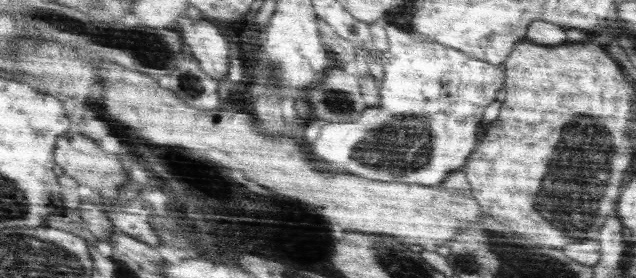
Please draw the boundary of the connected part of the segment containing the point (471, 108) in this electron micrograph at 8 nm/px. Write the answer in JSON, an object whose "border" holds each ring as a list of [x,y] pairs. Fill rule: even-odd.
{"border":[[[387,23],[385,30],[390,48],[380,54],[384,70],[382,86],[379,87],[380,102],[368,108],[368,112],[356,122],[322,126],[322,134],[314,140],[306,140],[304,148],[310,146],[312,158],[322,158],[332,170],[358,174],[367,180],[441,185],[450,172],[462,169],[468,154],[476,148],[476,124],[482,120],[484,108],[496,100],[498,90],[504,86],[500,66],[480,62],[466,56],[460,49],[424,42],[414,36],[409,27]]]}

